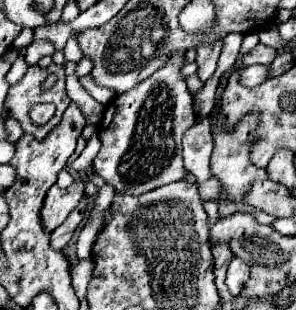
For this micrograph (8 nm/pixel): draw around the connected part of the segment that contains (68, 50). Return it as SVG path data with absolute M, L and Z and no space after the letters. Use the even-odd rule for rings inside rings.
M74 32L68 42L66 42L66 48L64 48L64 54L66 54L66 60L72 60L72 62L78 62L82 58L82 50L78 46L78 32Z

